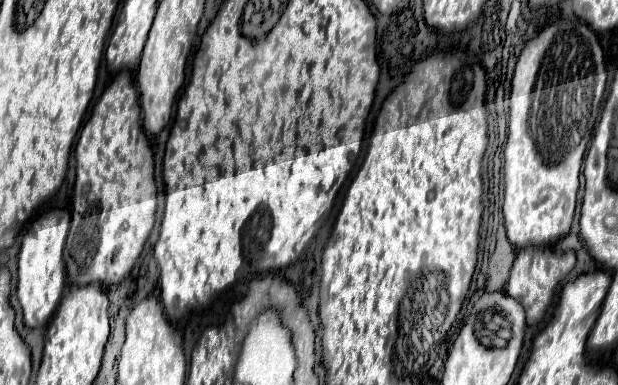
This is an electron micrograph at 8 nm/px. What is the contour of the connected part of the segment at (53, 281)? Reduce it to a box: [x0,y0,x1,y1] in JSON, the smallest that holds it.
[17,210,69,328]

